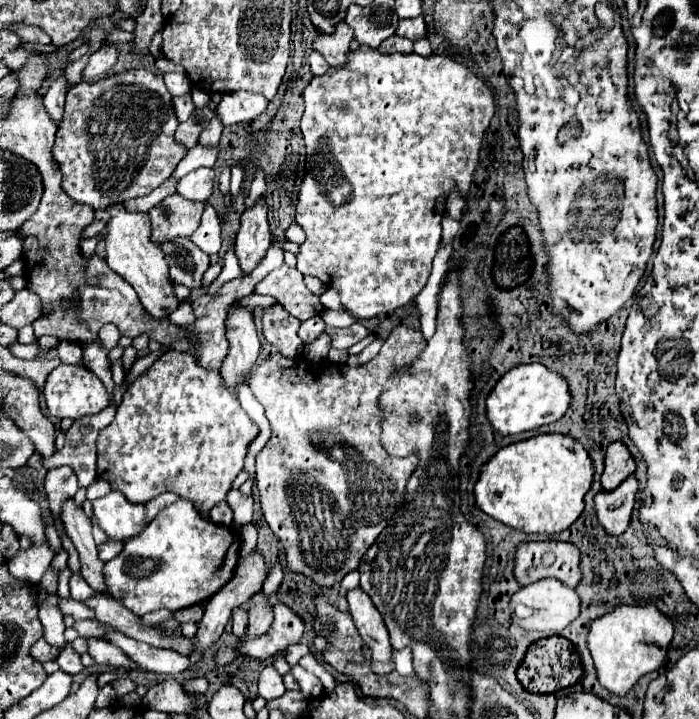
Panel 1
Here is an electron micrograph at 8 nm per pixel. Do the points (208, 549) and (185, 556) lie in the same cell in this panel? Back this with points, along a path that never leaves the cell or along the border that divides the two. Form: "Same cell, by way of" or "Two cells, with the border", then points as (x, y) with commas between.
Same cell, by way of (196, 553)

